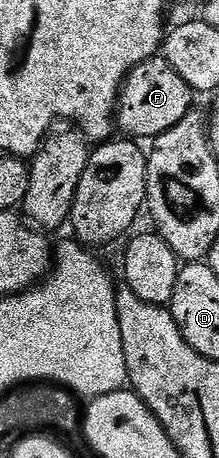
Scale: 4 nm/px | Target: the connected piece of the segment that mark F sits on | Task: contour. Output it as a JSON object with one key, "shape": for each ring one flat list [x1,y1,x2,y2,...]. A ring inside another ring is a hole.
{"shape":[[162,57,147,59,127,74,123,90,119,92,117,127,124,136,135,141,154,140,155,136,173,129,193,109,193,92,181,73]]}

